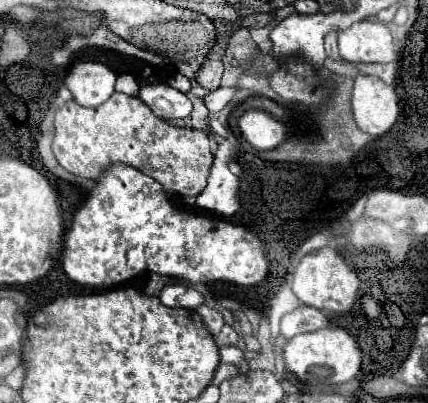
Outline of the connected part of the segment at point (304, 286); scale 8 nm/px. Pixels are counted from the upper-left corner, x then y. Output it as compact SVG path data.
M320 248L316 252L306 254L298 262L292 280L292 292L302 304L326 312L336 312L336 314L344 314L352 310L358 288L360 288L360 280L356 272L344 262L344 258L334 248Z

